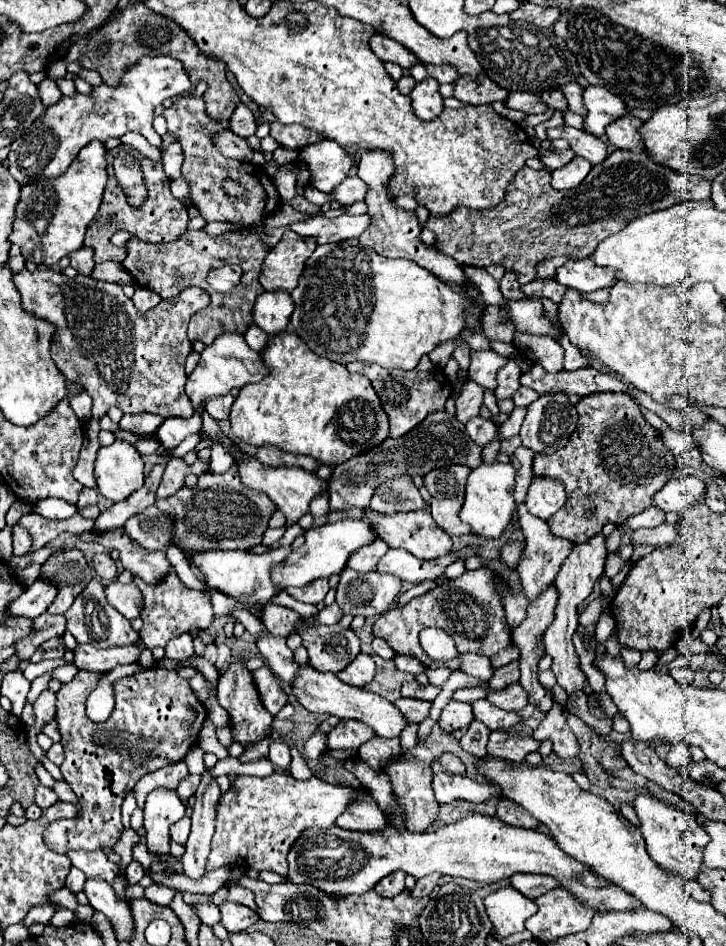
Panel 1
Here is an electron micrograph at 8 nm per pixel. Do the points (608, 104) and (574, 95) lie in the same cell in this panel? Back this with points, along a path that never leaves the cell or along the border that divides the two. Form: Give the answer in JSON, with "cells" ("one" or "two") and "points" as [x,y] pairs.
{"cells":"two","points":[[585,88],[583,94],[583,102],[587,109],[587,115],[585,118]]}

